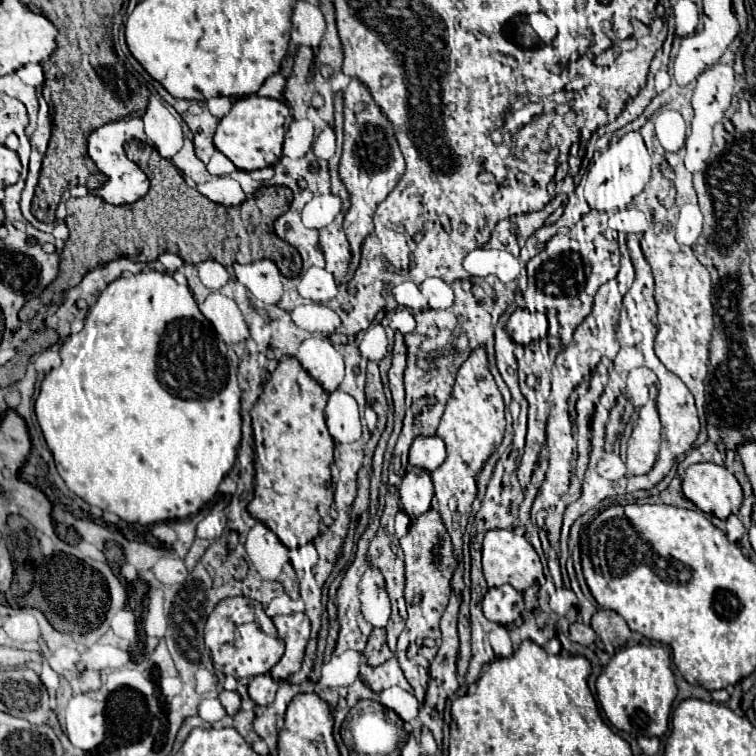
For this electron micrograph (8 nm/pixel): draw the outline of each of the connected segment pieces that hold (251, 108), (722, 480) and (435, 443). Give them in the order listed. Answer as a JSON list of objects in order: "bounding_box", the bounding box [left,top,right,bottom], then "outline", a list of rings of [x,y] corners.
[{"bounding_box":[214,95,292,171],"outline":[[[248,95],[238,99],[228,111],[228,115],[220,119],[214,135],[214,147],[220,153],[224,153],[242,171],[264,169],[266,153],[274,153],[276,157],[282,155],[282,141],[290,123],[292,123],[292,115],[284,101],[268,99],[260,95]]]},{"bounding_box":[682,463,742,521],"outline":[[[714,463],[690,465],[682,481],[682,491],[700,511],[722,521],[738,513],[742,503],[742,487],[736,477]]]},{"bounding_box":[410,437,446,473],"outline":[[[418,437],[410,447],[410,465],[434,473],[446,459],[446,449],[438,437]]]}]

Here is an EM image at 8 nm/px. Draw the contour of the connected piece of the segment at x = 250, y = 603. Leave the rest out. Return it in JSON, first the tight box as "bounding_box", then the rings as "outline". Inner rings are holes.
{"bounding_box":[204,597,284,679],"outline":[[[226,597],[214,607],[204,627],[204,643],[214,661],[214,669],[234,679],[254,679],[260,673],[268,673],[284,655],[284,643],[272,619],[264,613],[260,601],[248,597]]]}

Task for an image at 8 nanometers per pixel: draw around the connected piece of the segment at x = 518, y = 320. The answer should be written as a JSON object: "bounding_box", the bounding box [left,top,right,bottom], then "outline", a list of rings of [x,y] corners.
{"bounding_box":[506,308,548,345],"outline":[[[517,308],[506,323],[506,331],[518,345],[528,345],[547,337],[548,320],[546,314],[530,312],[528,309]]]}

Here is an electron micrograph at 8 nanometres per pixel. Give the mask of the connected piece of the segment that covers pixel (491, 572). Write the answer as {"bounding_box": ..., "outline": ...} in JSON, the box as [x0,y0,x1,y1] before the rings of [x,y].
{"bounding_box":[482,529,542,591],"outline":[[[492,529],[484,535],[482,569],[484,569],[488,587],[498,587],[498,585],[510,583],[514,589],[524,591],[526,587],[536,583],[538,577],[542,575],[542,561],[524,535],[520,535],[512,529]]]}

